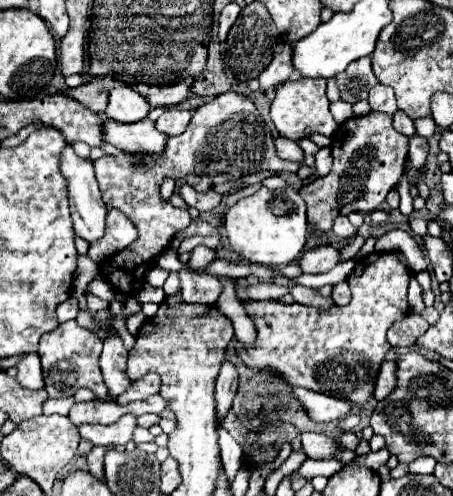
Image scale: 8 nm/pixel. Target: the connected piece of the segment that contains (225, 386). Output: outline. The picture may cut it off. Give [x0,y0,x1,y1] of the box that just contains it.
[216,360,238,420]

